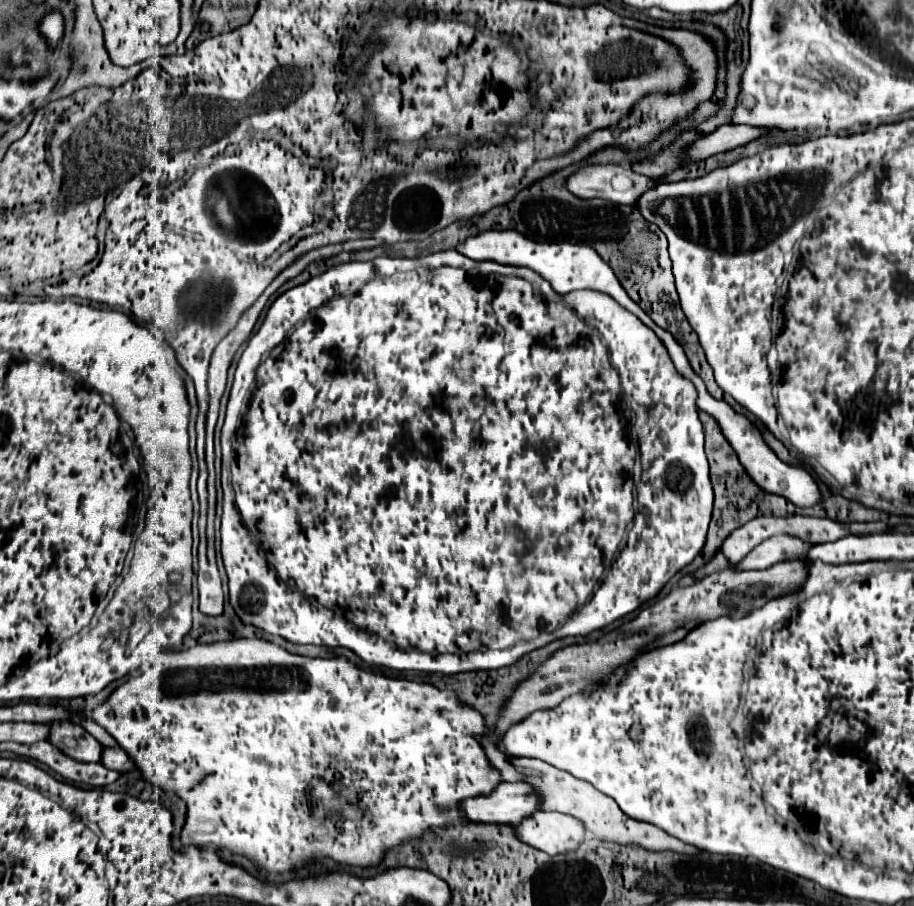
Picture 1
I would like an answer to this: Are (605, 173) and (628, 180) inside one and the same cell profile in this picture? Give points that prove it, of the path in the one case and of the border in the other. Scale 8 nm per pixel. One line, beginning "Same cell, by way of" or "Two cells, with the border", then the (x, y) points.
Same cell, by way of (621, 172)

